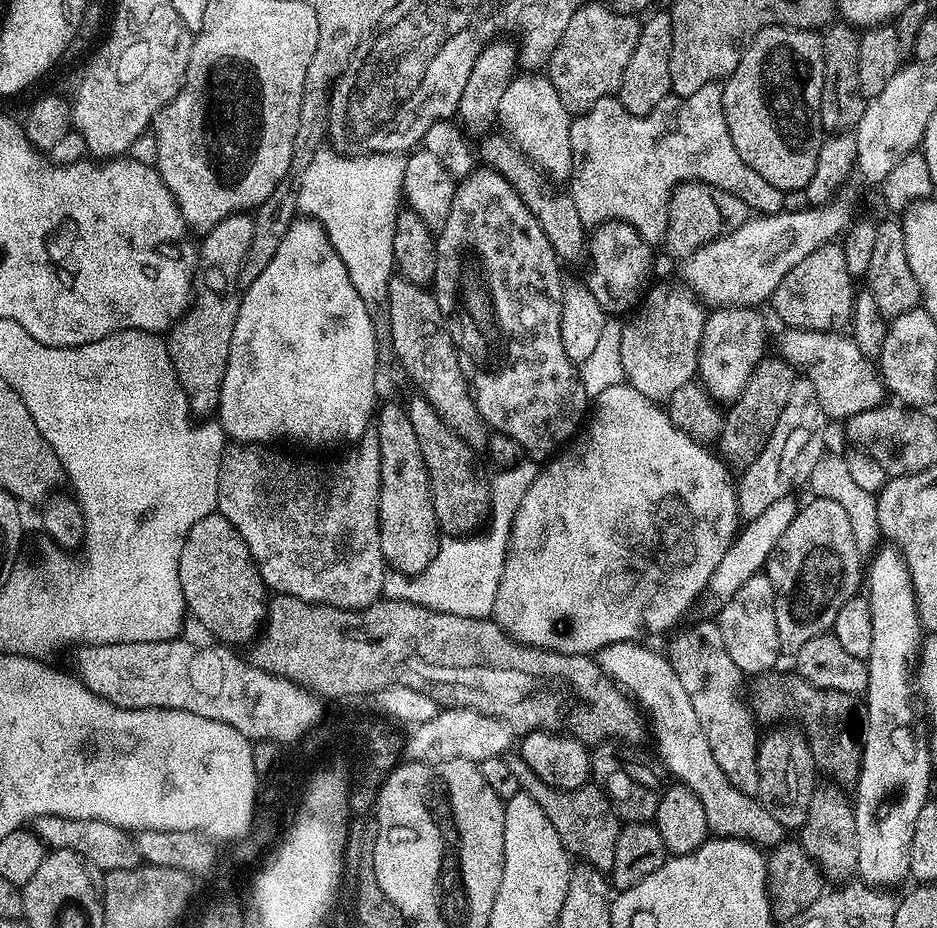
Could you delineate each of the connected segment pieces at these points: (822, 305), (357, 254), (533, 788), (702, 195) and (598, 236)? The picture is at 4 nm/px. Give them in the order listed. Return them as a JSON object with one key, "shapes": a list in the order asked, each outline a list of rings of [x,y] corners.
{"shapes":[[[[840,242],[823,244],[814,254],[806,254],[774,290],[770,307],[788,328],[801,328],[811,332],[838,332],[852,322],[852,297],[854,277],[846,270],[846,254]]],[[[322,150],[314,154],[314,162],[306,166],[306,170],[298,176],[298,209],[305,217],[314,218],[316,224],[323,229],[331,248],[336,251],[338,258],[349,274],[349,280],[361,299],[367,302],[383,301],[388,294],[388,281],[394,275],[394,218],[402,207],[402,193],[404,191],[404,161],[403,155],[394,152],[373,152],[366,156],[345,156],[334,150]]],[[[512,750],[504,756],[506,766],[518,777],[520,791],[525,792],[538,806],[542,806],[542,814],[550,818],[550,826],[558,830],[558,838],[562,838],[562,846],[567,850],[569,857],[589,864],[592,868],[605,874],[611,873],[614,866],[614,846],[618,846],[618,834],[622,821],[616,815],[611,800],[599,787],[585,786],[583,788],[551,788],[520,756],[519,751]]],[[[689,181],[687,184],[680,184],[672,191],[668,203],[666,217],[668,229],[664,232],[664,244],[668,247],[670,255],[677,256],[680,262],[684,262],[699,248],[707,246],[711,240],[717,240],[720,236],[741,228],[748,219],[750,209],[746,206],[746,202],[742,202],[742,198],[709,184]]],[[[620,221],[601,225],[593,232],[588,242],[588,258],[592,260],[593,266],[592,277],[586,280],[588,288],[605,315],[620,316],[622,312],[629,313],[647,287],[646,280],[652,268],[652,250],[636,229]]]]}

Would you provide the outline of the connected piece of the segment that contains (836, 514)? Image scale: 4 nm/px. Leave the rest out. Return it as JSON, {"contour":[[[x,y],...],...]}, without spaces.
{"contour":[[[815,497],[809,504],[797,511],[794,522],[784,524],[776,536],[778,546],[770,550],[770,558],[766,565],[766,574],[774,586],[774,614],[778,622],[778,642],[781,653],[794,654],[802,650],[810,638],[818,638],[831,633],[834,618],[838,618],[838,610],[850,597],[857,595],[862,588],[862,551],[855,544],[854,533],[850,528],[849,515],[842,507],[830,498]]]}

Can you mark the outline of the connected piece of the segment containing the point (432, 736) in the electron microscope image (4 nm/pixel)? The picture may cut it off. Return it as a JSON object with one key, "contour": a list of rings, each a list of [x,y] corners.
{"contour":[[[444,708],[430,722],[415,725],[406,736],[406,756],[409,761],[450,762],[504,756],[513,747],[514,729],[505,720],[487,716],[473,708]]]}

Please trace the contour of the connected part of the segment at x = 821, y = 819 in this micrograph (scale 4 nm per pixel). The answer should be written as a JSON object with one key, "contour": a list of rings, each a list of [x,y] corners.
{"contour":[[[817,783],[810,798],[810,814],[806,814],[806,822],[798,829],[798,843],[829,877],[853,875],[858,862],[858,826],[849,793],[847,796],[836,784]]]}

